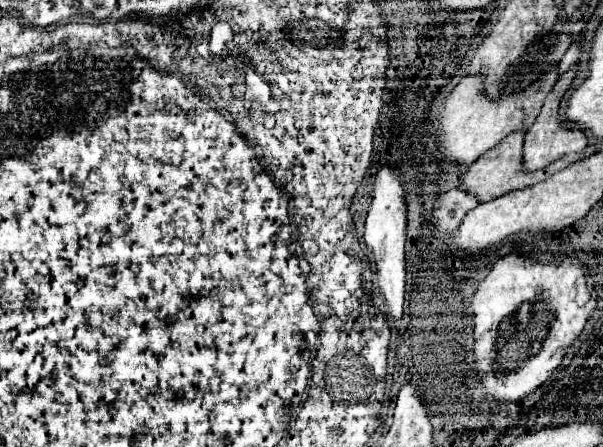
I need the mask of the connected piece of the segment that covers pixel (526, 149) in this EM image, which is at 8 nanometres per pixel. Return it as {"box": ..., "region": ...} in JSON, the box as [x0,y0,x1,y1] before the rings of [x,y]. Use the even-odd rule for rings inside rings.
{"box":[523,63,587,171],"region":[[[577,63],[571,65],[571,67],[559,77],[559,81],[555,83],[553,91],[551,91],[551,93],[547,95],[547,99],[545,99],[545,105],[543,105],[543,109],[541,109],[541,115],[537,117],[537,121],[533,123],[533,127],[527,131],[527,135],[525,135],[525,145],[523,145],[523,163],[525,163],[525,169],[527,169],[527,171],[541,169],[541,167],[553,163],[555,159],[563,157],[565,153],[571,153],[571,151],[579,153],[579,151],[583,151],[583,149],[587,147],[587,137],[585,137],[585,133],[583,133],[581,129],[577,129],[577,127],[573,127],[573,125],[565,125],[563,121],[559,121],[561,99],[563,99],[563,95],[571,89],[571,83],[573,83],[575,75],[577,75]]]}

